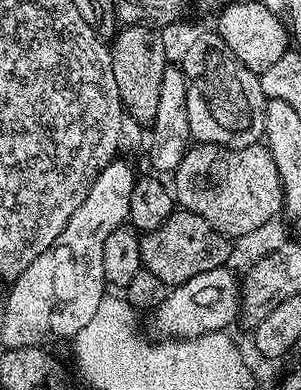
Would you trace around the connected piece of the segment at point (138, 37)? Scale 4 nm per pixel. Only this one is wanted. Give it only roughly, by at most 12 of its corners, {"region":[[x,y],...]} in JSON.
{"region":[[128,24],[111,43],[114,80],[129,119],[158,112],[164,42]]}

